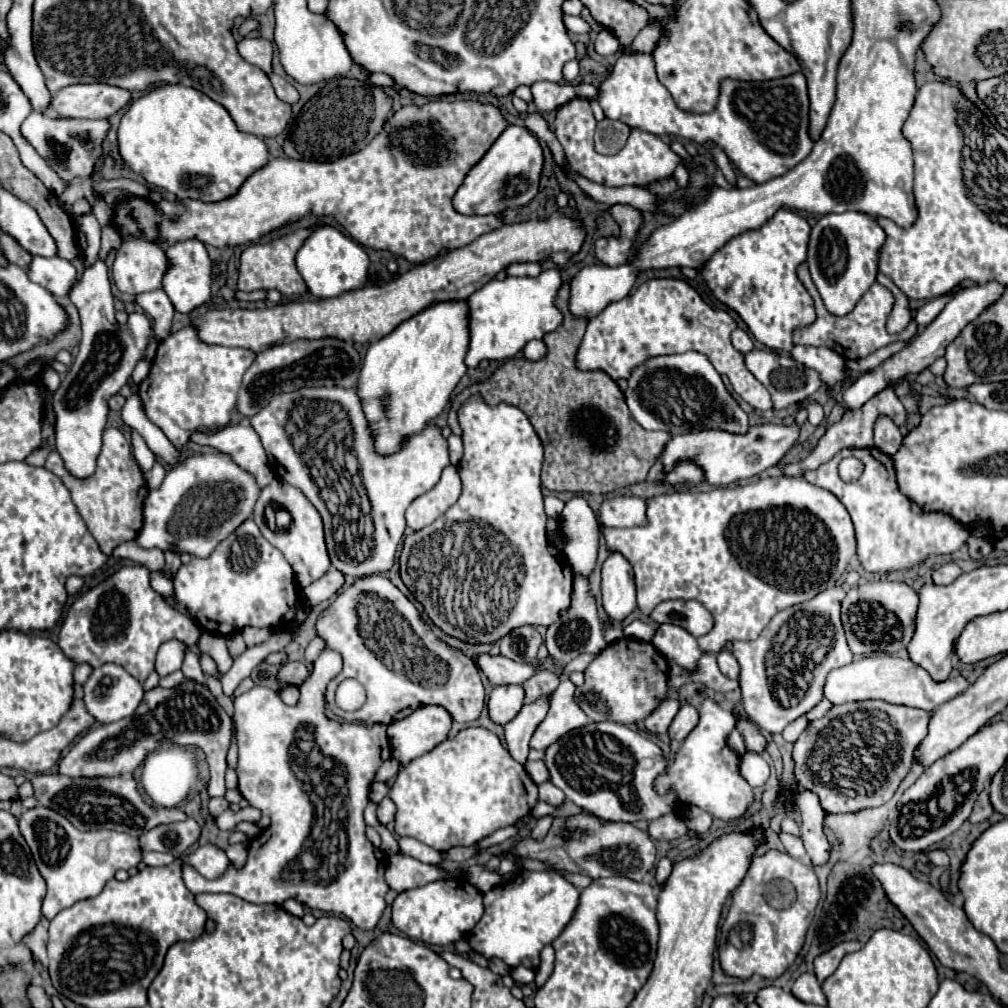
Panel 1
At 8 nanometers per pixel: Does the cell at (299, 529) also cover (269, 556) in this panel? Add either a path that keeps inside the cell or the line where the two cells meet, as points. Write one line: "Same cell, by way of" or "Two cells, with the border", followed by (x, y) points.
Two cells, with the border (252, 518), (259, 526), (265, 539), (272, 546), (279, 549), (285, 556), (285, 559), (291, 564), (299, 589)

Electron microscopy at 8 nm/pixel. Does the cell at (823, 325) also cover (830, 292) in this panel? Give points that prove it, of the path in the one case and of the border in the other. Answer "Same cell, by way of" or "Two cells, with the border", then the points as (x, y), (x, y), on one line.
Two cells, with the border (806, 261), (811, 272), (811, 279), (823, 300), (823, 305), (831, 315), (837, 317), (844, 317), (851, 313), (861, 300), (861, 297), (876, 282)

